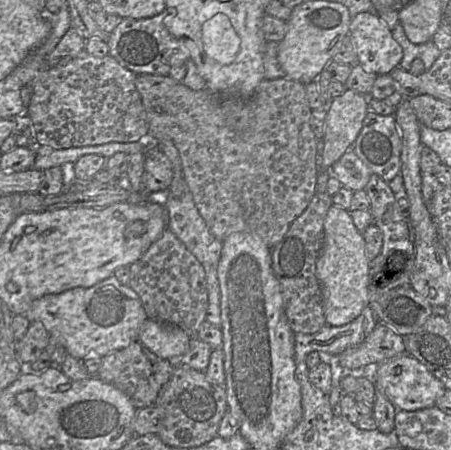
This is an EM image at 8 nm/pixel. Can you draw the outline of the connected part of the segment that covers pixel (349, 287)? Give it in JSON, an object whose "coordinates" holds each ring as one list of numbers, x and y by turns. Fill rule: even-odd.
{"coordinates":[[332,206,324,220,324,241,316,262,326,325,342,326,362,314,368,305,368,260,365,240,350,216,350,210]]}

